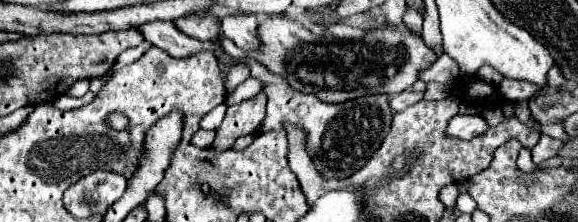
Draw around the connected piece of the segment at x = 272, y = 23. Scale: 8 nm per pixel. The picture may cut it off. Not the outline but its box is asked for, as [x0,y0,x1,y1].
[221,16,437,102]

